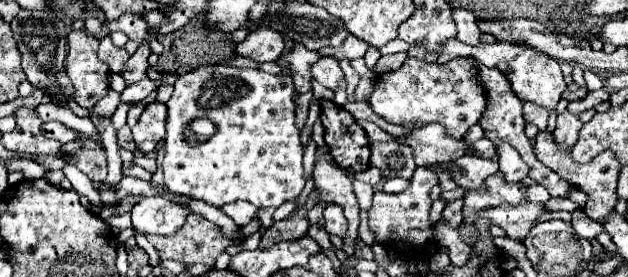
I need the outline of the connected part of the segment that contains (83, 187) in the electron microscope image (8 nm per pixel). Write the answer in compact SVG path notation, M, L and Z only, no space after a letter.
M66 165L66 171L64 171L64 175L72 181L72 187L80 193L80 195L84 195L94 207L104 207L106 203L100 199L100 195L94 191L94 187L92 187L92 181L82 173L82 171L78 171L76 167L72 167L72 165Z

